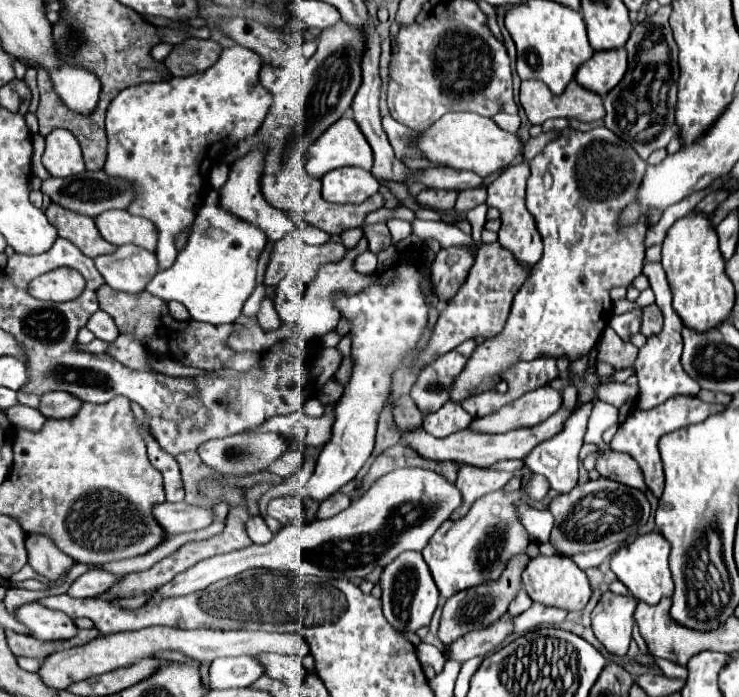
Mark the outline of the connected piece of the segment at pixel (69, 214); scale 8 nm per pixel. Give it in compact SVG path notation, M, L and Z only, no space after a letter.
M50 202L50 206L46 208L46 218L56 224L58 228L58 236L70 240L72 244L76 244L86 256L96 258L100 254L110 254L116 250L116 246L108 244L94 226L94 220L84 216L84 214L76 214L72 210L66 210L54 202Z

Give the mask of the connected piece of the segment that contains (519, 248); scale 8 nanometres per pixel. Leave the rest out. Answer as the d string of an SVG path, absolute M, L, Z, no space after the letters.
M516 164L506 168L492 184L488 184L488 206L494 206L502 212L502 228L498 232L498 242L502 248L508 248L514 254L514 260L522 268L532 268L540 256L542 256L542 240L536 232L536 222L532 220L532 214L526 212L526 180L528 180L528 164Z

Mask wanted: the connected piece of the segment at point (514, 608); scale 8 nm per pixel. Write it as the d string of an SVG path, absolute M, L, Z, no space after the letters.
M520 590L520 592L516 594L516 598L510 602L510 606L508 606L508 614L518 616L518 614L520 614L520 612L524 612L530 604L532 604L532 600L528 598L528 594L526 594L524 590Z

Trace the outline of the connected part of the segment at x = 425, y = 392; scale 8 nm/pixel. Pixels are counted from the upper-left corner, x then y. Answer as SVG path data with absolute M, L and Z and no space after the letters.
M456 350L440 356L432 364L428 364L420 376L416 378L410 396L420 408L422 416L436 412L444 402L450 400L450 388L454 378L464 370L468 358L458 354Z

